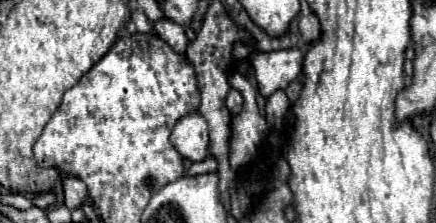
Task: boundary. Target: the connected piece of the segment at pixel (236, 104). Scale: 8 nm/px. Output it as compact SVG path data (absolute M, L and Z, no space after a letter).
M230 89L228 99L226 99L226 105L228 105L228 109L230 109L230 113L232 113L232 115L236 115L236 113L240 113L240 111L242 111L242 103L244 103L244 99L242 99L240 91Z

